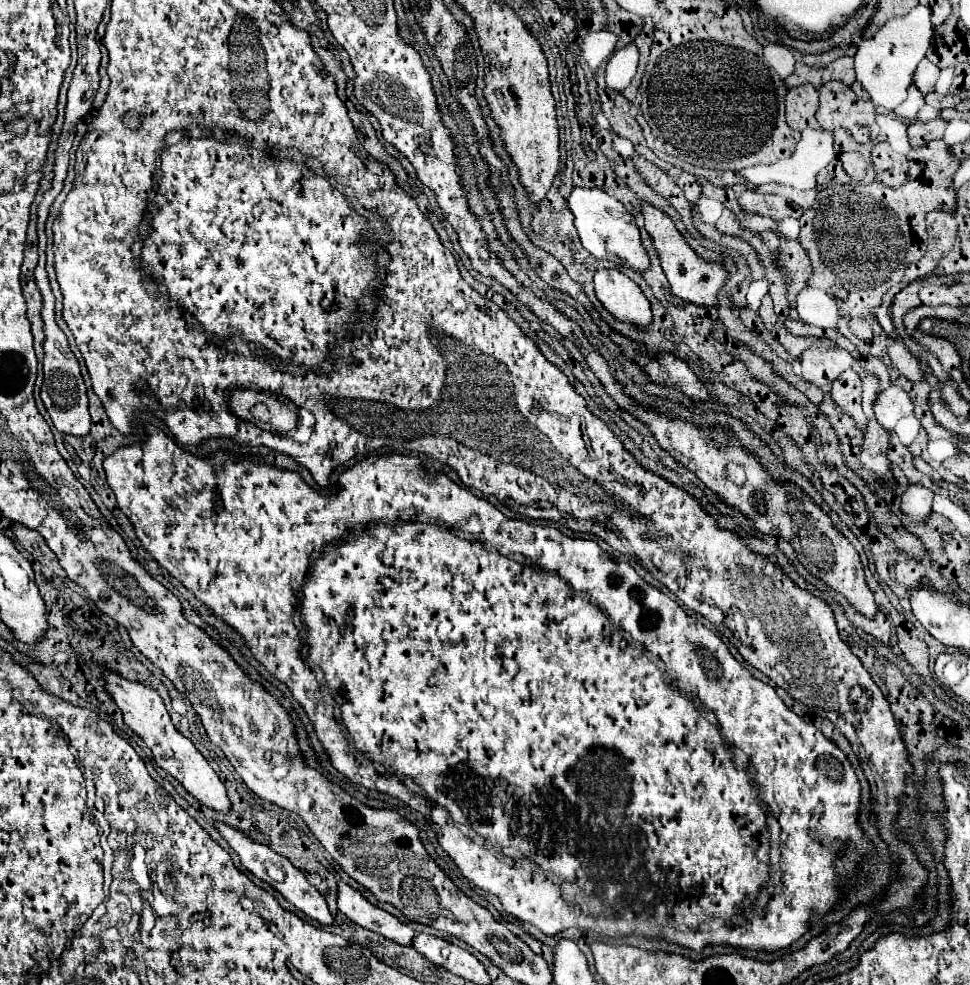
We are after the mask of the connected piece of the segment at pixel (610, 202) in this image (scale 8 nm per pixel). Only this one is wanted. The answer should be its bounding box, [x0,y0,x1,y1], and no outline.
[567,188,649,272]

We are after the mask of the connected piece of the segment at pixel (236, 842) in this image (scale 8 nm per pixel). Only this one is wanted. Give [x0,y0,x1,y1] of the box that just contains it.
[215,822,335,924]

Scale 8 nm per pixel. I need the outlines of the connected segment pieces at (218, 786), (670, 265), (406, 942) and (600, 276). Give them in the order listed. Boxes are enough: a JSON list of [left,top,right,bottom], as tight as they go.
[[105,672,231,812],[643,202,727,306],[337,884,415,946],[595,270,653,328]]

